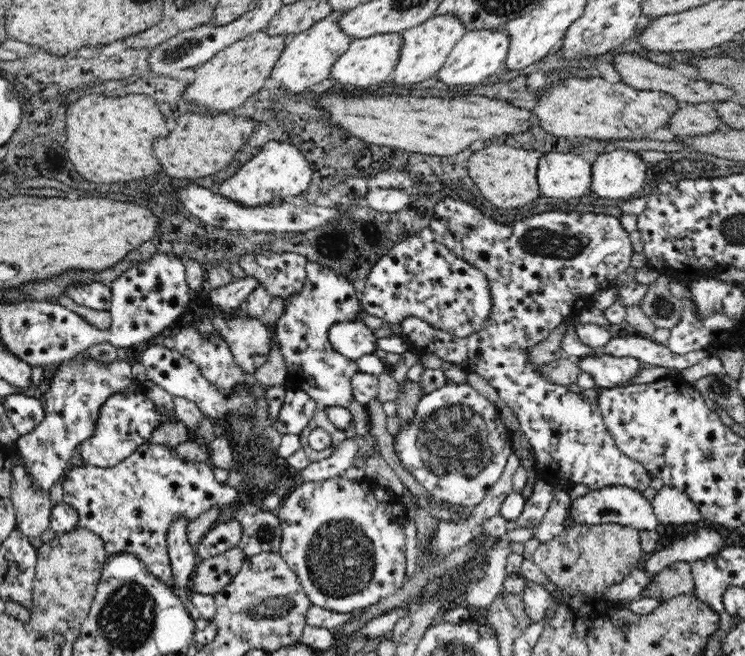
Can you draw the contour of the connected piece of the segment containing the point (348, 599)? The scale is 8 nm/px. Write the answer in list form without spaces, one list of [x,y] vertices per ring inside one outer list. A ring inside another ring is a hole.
[[[340,476],[322,482],[305,481],[282,505],[278,514],[283,531],[280,555],[298,576],[312,604],[347,613],[370,607],[403,588],[407,580],[404,522],[407,511],[398,494],[388,492],[369,478],[350,480]]]

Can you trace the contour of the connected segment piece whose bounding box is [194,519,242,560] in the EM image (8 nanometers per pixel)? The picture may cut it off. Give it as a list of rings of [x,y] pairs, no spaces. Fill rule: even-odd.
[[[233,519],[223,524],[214,525],[203,540],[194,547],[195,552],[199,560],[208,560],[234,548],[239,544],[241,538],[240,523]]]

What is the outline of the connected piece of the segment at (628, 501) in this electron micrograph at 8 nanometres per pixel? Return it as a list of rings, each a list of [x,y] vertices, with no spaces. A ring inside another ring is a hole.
[[[609,486],[591,490],[586,496],[574,500],[570,508],[577,524],[622,524],[640,531],[655,531],[659,521],[644,493],[627,486]]]

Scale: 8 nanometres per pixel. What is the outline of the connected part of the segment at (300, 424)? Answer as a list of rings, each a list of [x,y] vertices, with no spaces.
[[[287,387],[277,426],[280,433],[302,434],[314,416],[316,403],[307,392]]]

